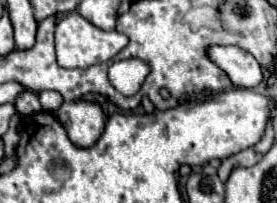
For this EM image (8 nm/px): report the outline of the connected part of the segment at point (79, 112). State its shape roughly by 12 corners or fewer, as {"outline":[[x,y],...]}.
{"outline":[[65,102],[57,112],[69,138],[95,144],[105,126],[99,104]]}

